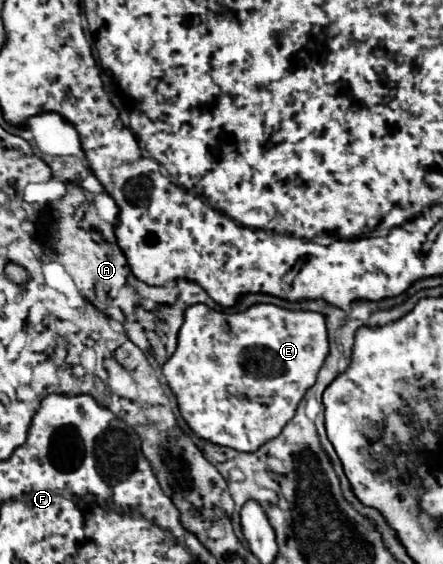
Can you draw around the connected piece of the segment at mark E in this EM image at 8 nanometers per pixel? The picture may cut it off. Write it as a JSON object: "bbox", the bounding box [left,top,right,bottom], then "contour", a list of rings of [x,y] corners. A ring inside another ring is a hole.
{"bbox":[163,304,329,452],"contour":[[[195,304],[195,306],[191,306],[191,308],[185,310],[185,322],[183,322],[183,326],[181,326],[181,330],[179,330],[177,350],[175,350],[175,354],[165,362],[163,374],[165,374],[165,378],[167,378],[167,384],[171,386],[171,390],[173,390],[175,396],[177,396],[181,416],[187,420],[187,424],[193,428],[193,432],[195,432],[197,436],[201,436],[203,440],[209,440],[209,442],[213,442],[213,444],[219,444],[219,446],[235,448],[235,450],[239,450],[239,452],[255,452],[255,450],[259,450],[265,442],[277,438],[277,436],[281,434],[281,430],[285,428],[285,424],[295,416],[297,406],[299,406],[299,402],[303,400],[305,392],[315,384],[317,374],[319,374],[319,368],[323,366],[323,362],[325,362],[325,358],[327,358],[327,352],[329,352],[327,326],[325,326],[325,316],[319,314],[319,312],[303,312],[303,310],[291,312],[291,310],[285,310],[285,308],[271,306],[271,304],[257,304],[257,306],[251,306],[251,308],[245,310],[245,312],[225,314],[225,312],[219,312],[219,310],[213,310],[213,308],[205,306],[205,304]]]}

